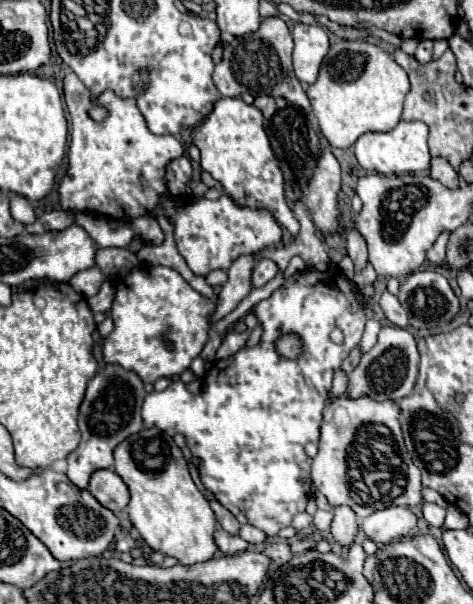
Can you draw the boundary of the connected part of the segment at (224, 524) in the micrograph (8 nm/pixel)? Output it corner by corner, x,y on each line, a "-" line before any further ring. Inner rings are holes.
209,498
209,504
211,504
211,508
213,508
213,512
215,512
215,518
217,518
217,524
225,530
225,532
229,532
229,534
239,534
239,528
241,528
241,524
237,522
237,518
227,510
227,508
223,508
217,500
213,500
213,498

